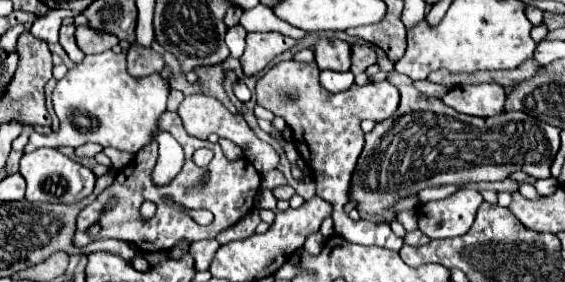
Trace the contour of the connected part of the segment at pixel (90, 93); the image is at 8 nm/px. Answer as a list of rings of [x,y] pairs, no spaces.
[[[106,51],[100,55],[86,55],[82,63],[72,67],[64,79],[58,81],[52,101],[60,117],[60,131],[52,135],[30,135],[30,141],[24,147],[24,153],[34,151],[38,147],[58,147],[58,145],[70,145],[70,147],[80,147],[86,141],[94,141],[102,147],[114,147],[126,153],[136,153],[138,149],[144,147],[144,143],[156,141],[160,147],[174,147],[180,149],[180,145],[172,139],[170,133],[158,129],[158,119],[166,111],[166,97],[168,97],[168,81],[162,79],[158,73],[152,73],[148,77],[136,79],[126,71],[126,55],[124,53],[114,53]]]

